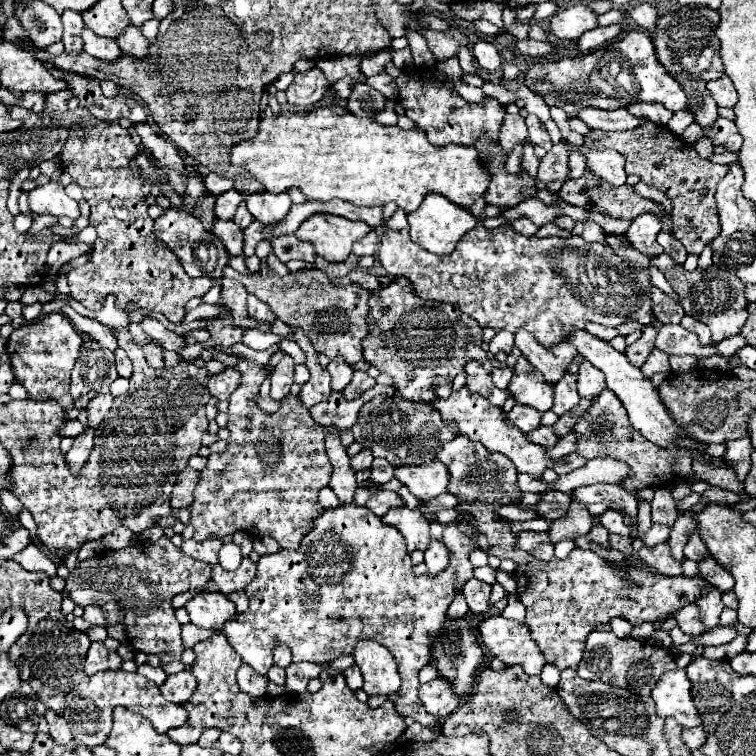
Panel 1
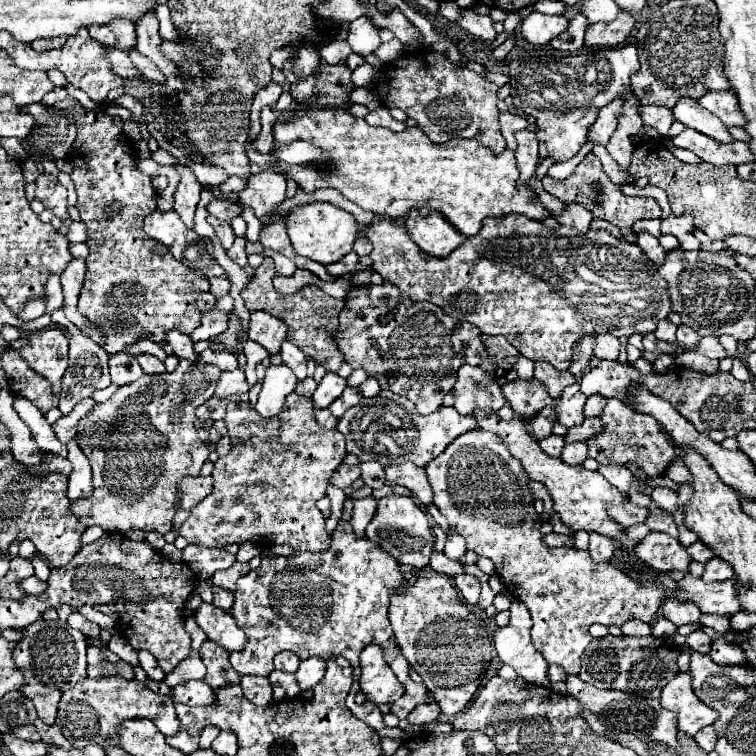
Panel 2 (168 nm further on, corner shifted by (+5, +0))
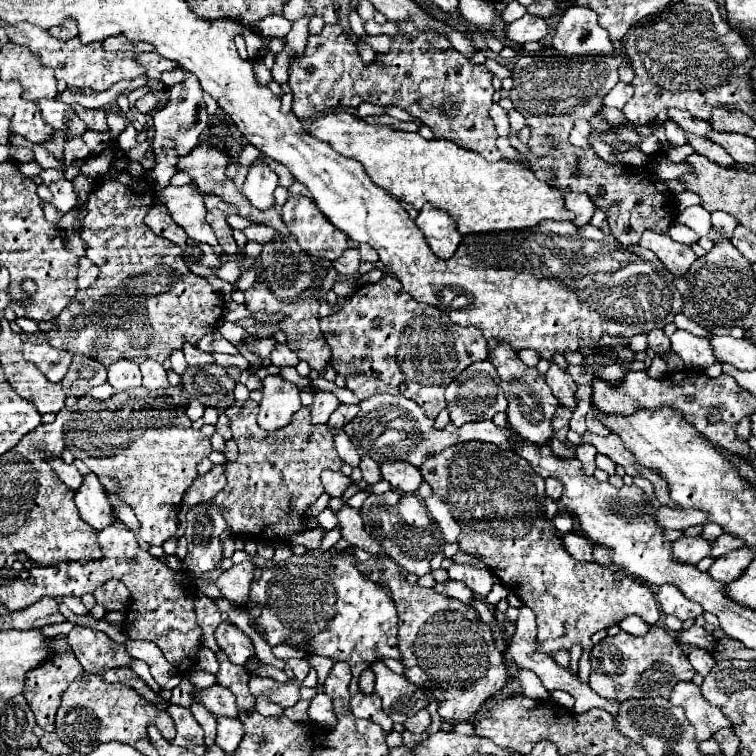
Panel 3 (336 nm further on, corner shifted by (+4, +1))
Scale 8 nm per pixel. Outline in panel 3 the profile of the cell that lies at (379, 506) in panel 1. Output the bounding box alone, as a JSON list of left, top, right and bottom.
[337,506,383,554]

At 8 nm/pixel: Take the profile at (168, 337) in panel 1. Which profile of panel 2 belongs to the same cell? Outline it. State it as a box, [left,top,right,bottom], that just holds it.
[166,329,196,359]

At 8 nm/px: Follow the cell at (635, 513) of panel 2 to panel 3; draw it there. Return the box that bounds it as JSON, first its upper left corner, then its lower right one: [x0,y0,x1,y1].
[655,506,707,530]

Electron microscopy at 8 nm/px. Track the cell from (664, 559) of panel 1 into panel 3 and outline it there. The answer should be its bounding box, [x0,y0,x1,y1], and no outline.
[673,536,711,564]

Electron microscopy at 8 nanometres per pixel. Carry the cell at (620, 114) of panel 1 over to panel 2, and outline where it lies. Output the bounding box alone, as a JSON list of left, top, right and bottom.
[642,107,674,135]

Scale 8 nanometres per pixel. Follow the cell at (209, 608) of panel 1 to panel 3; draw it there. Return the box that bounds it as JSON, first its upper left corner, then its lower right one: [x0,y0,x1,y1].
[215,622,255,666]

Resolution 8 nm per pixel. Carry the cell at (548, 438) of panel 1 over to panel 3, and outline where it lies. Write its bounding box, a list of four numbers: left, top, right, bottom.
[549,438,575,458]

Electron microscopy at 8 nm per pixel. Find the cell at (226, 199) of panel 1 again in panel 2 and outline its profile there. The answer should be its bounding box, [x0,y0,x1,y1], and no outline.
[208,199,242,221]

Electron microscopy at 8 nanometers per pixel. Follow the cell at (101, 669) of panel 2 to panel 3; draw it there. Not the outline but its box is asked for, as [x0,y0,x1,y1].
[103,668,169,710]

